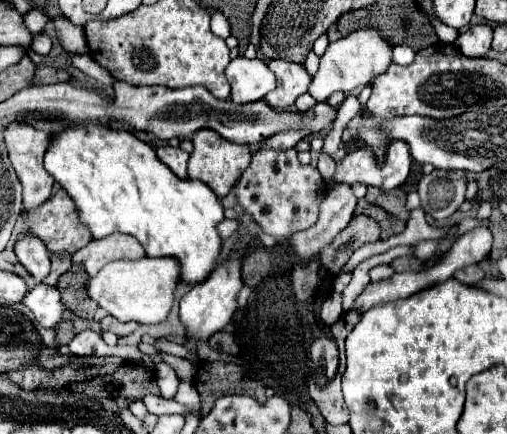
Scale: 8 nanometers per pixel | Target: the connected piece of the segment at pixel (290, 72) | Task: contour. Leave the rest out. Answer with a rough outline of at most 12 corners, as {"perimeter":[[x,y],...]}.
{"perimeter":[[271,59],[277,87],[265,101],[285,109],[307,93],[313,77],[299,63]]}

